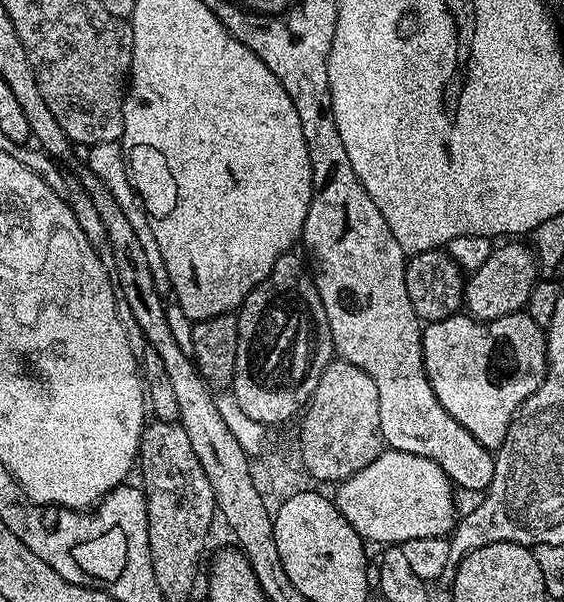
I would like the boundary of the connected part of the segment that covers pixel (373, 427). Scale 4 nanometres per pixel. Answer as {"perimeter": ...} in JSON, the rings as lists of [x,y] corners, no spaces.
{"perimeter":[[[335,357],[330,360],[301,419],[302,433],[298,437],[298,447],[302,450],[301,466],[311,480],[319,479],[322,483],[337,485],[366,465],[371,465],[384,450],[380,429],[380,393],[376,393],[376,381],[372,381],[364,369],[356,369],[356,365],[343,359]]]}

